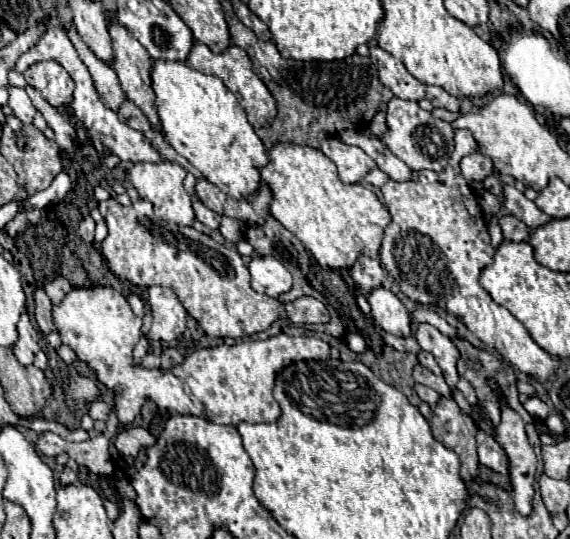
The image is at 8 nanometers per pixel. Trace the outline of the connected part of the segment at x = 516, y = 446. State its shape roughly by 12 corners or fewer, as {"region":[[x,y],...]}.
{"region":[[500,408],[496,442],[510,460],[516,510],[532,512],[536,454],[520,414]]}

